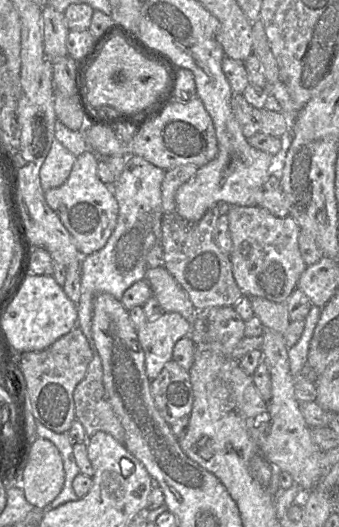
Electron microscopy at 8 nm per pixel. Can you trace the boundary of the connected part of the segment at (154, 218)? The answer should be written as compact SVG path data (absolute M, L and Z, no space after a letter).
M140 156L127 157L120 178L111 186L119 206L115 229L102 249L82 257L81 297L77 304L78 321L93 354L98 353L91 328L95 297L100 293L109 293L121 300L126 289L145 279L148 268L147 253L159 243L161 237L161 185L165 172L166 170L156 167Z

